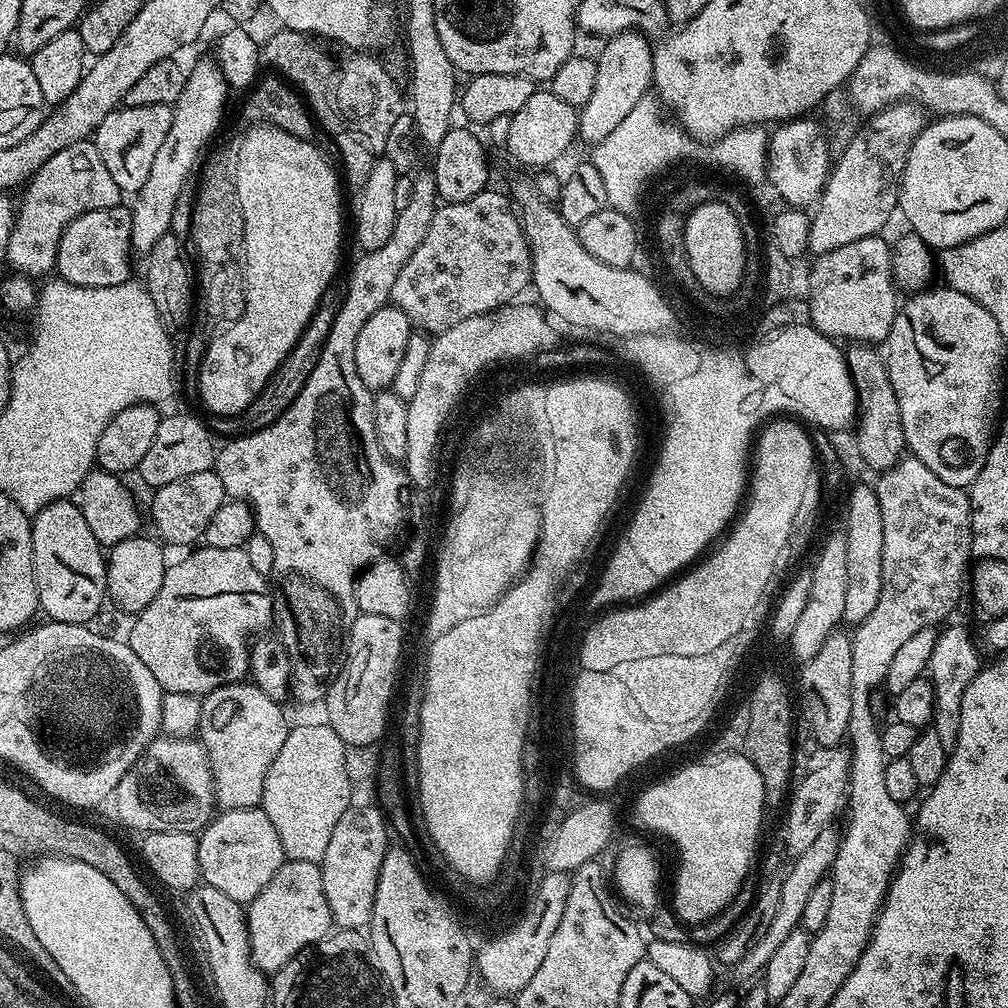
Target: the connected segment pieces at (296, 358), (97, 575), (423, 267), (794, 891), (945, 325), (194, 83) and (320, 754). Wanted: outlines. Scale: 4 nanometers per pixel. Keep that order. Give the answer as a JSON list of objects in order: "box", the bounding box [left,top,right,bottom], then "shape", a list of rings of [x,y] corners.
[{"box":[210,282,344,438],"shape":[[[334,282],[322,294],[310,322],[302,330],[296,345],[290,350],[290,354],[286,354],[286,358],[282,358],[278,370],[274,370],[274,374],[270,374],[266,386],[262,386],[262,390],[256,395],[254,402],[250,402],[250,406],[246,406],[246,410],[242,410],[236,416],[213,415],[211,417],[210,428],[217,437],[235,438],[245,436],[270,426],[288,409],[294,402],[294,398],[298,398],[298,394],[302,394],[302,386],[306,386],[306,378],[310,378],[318,358],[322,358],[322,350],[326,338],[330,334],[330,326],[334,326],[334,318],[338,314],[343,301],[344,288],[339,283]]]},{"box":[31,498,106,624],"shape":[[[53,498],[41,512],[31,517],[32,522],[32,561],[34,562],[34,578],[40,599],[39,611],[45,612],[49,621],[57,624],[83,624],[96,616],[96,611],[106,604],[106,563],[105,549],[94,538],[86,518],[82,518],[79,503]]]},{"box":[391,190,532,334],"shape":[[[485,190],[469,200],[437,207],[430,230],[426,230],[426,238],[422,238],[410,262],[402,266],[402,274],[398,274],[392,287],[391,303],[400,308],[417,329],[428,334],[445,332],[466,318],[489,313],[497,306],[519,297],[516,295],[524,287],[529,287],[532,252],[528,249],[528,239],[524,236],[520,217],[510,207],[509,197],[505,193],[504,197],[502,193],[492,191]]]},{"box":[738,826,840,977],"shape":[[[832,826],[824,828],[818,834],[818,838],[814,838],[814,843],[791,861],[792,869],[786,874],[783,873],[778,894],[778,910],[774,910],[774,918],[770,918],[770,926],[766,926],[766,934],[762,934],[762,938],[758,938],[758,942],[754,942],[752,949],[740,960],[738,971],[742,975],[759,977],[770,962],[770,957],[778,951],[779,944],[790,934],[790,930],[799,927],[802,910],[806,910],[810,893],[814,891],[814,886],[825,879],[829,873],[836,857],[836,849],[840,846],[840,832],[834,828]]]},{"box":[886,286,1006,489],"shape":[[[947,286],[939,287],[913,291],[909,295],[912,297],[897,307],[886,341],[888,380],[898,398],[907,451],[930,466],[944,482],[967,489],[986,462],[988,445],[1001,415],[1000,378],[1004,372],[1006,337],[998,330],[998,322],[974,298]]]},{"box":[130,63,228,253],"shape":[[[215,63],[200,64],[193,72],[191,69],[187,73],[182,94],[172,108],[170,134],[166,134],[166,142],[162,142],[162,147],[154,158],[154,166],[150,166],[150,174],[146,174],[146,182],[140,187],[139,192],[135,193],[133,200],[136,201],[130,204],[133,253],[149,253],[158,240],[170,232],[174,202],[178,202],[178,198],[185,191],[184,183],[187,182],[192,167],[193,172],[197,167],[204,143],[219,130],[228,95],[228,84]]]},{"box":[262,722,351,862],"shape":[[[327,722],[300,724],[289,731],[278,758],[270,766],[264,783],[262,807],[274,822],[282,850],[288,860],[319,862],[329,845],[338,818],[351,802],[346,774],[346,746]]]}]

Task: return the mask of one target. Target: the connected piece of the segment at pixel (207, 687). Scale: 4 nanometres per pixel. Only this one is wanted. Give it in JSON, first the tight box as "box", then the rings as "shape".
{"box":[126,546,274,697],"shape":[[[207,546],[197,547],[189,554],[185,560],[180,560],[177,564],[169,563],[164,570],[162,578],[162,590],[158,590],[158,594],[154,594],[154,602],[150,602],[150,606],[146,606],[142,611],[135,613],[132,629],[126,635],[126,642],[134,650],[134,654],[138,654],[138,658],[142,660],[146,670],[150,670],[150,674],[154,674],[154,678],[158,678],[161,688],[165,692],[182,692],[184,694],[194,694],[203,697],[214,689],[220,688],[223,684],[235,684],[243,681],[249,675],[248,668],[248,648],[246,640],[244,644],[244,628],[260,628],[256,630],[264,630],[264,628],[273,623],[274,620],[274,596],[270,591],[269,581],[262,575],[258,574],[258,570],[254,570],[254,565],[250,563],[250,558],[246,558],[243,547],[232,549],[216,549]]]}

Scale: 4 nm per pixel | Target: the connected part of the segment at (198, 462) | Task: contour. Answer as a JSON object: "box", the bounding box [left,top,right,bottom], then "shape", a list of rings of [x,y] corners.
{"box":[138,412,218,490],"shape":[[[184,412],[177,416],[165,415],[158,426],[158,434],[154,434],[154,442],[150,442],[150,450],[146,450],[146,455],[142,457],[138,470],[154,490],[170,486],[170,482],[178,482],[178,478],[190,478],[190,474],[213,471],[218,451],[218,444],[215,442],[217,443],[209,425],[205,421],[203,424],[198,417],[187,416]]]}

